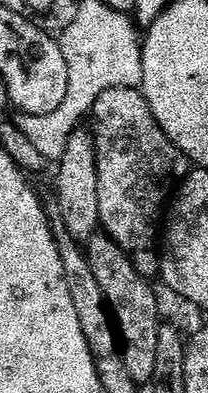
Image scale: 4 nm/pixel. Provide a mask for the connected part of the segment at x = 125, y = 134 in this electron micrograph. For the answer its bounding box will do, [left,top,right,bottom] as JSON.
[89,88,189,277]

